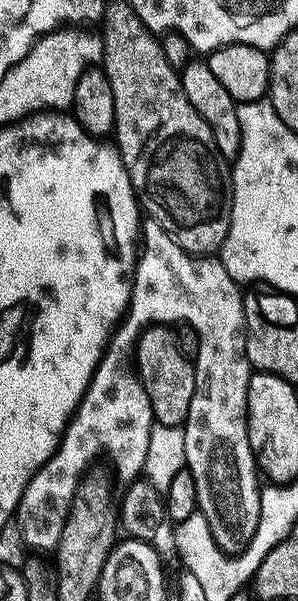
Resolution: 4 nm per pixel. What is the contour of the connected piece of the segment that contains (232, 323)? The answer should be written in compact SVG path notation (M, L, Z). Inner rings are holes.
M147 220L141 226L141 253L138 255L131 283L131 303L122 321L136 322L141 328L159 324L163 318L180 318L180 323L192 326L199 337L199 353L193 359L195 387L185 423L189 469L197 484L198 513L206 518L215 542L222 550L237 552L257 530L261 478L247 435L247 401L249 380L253 373L247 358L247 325L243 311L244 291L240 283L225 272L222 261L215 256L192 256L175 243L161 224Z

